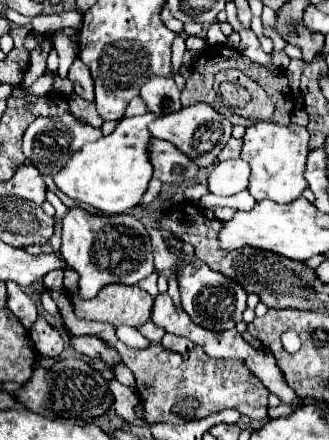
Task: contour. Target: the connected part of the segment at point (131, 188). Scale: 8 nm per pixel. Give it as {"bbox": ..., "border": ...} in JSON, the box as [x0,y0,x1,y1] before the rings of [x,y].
{"bbox":[53,113,153,215],"border":[[[149,113],[139,117],[125,117],[111,135],[103,135],[97,143],[85,145],[79,153],[75,153],[69,165],[59,171],[53,181],[55,185],[69,195],[71,199],[85,203],[89,207],[97,207],[107,215],[129,213],[135,205],[139,205],[143,193],[153,179],[151,165],[151,133],[147,125],[153,121]]]}

